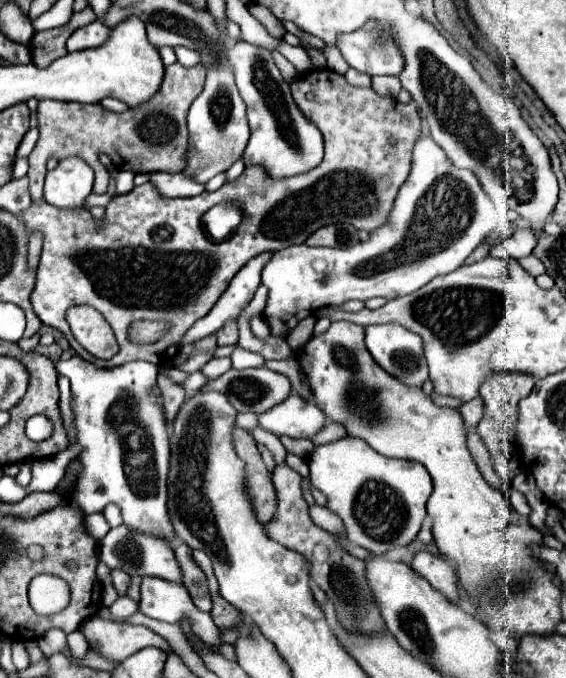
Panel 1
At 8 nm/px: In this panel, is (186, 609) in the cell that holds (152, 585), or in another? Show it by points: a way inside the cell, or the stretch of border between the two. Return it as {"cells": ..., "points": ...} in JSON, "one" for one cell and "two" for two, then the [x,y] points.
{"cells":"one","points":[[170,593]]}

